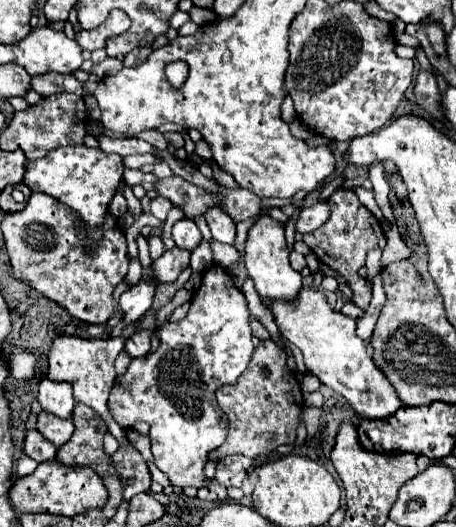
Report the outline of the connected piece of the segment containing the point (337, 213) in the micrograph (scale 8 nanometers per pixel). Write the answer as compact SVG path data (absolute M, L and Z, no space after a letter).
M339 189L329 197L329 205L331 205L331 217L325 225L321 225L317 231L313 233L305 233L303 241L311 247L311 251L317 255L317 259L323 265L329 265L333 271L337 271L341 277L347 279L353 297L351 301L359 307L359 309L367 309L369 299L371 299L371 281L359 277L359 269L365 265L365 257L369 249L385 249L385 231L381 229L379 219L375 219L375 215L363 207L359 203L359 199L355 197L355 193L351 189Z

